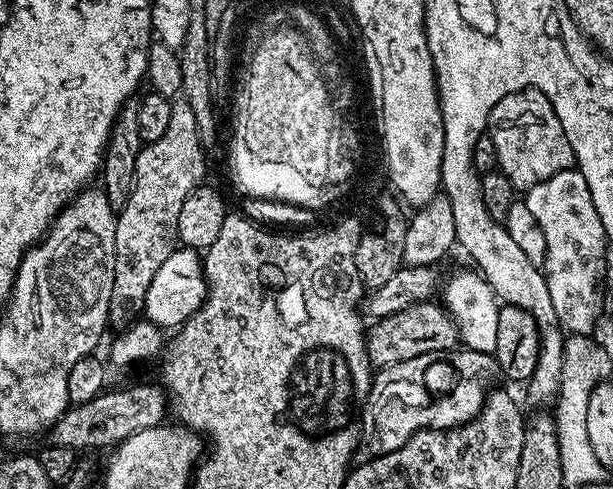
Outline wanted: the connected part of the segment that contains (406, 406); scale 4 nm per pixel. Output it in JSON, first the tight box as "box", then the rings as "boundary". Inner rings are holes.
{"box":[362,353,500,457],"boundary":[[[490,353],[474,354],[475,361],[467,361],[459,369],[459,378],[455,381],[455,386],[451,389],[451,397],[459,404],[459,410],[447,409],[451,405],[451,401],[447,397],[443,397],[439,401],[439,405],[443,410],[436,415],[431,421],[431,409],[427,404],[431,401],[431,388],[435,385],[435,369],[431,366],[433,363],[432,355],[421,355],[417,359],[409,359],[408,361],[391,365],[387,368],[380,368],[374,374],[371,390],[367,396],[367,401],[363,404],[362,420],[365,422],[365,429],[371,432],[371,457],[383,457],[387,453],[392,453],[400,449],[406,441],[421,429],[453,429],[460,423],[466,423],[471,420],[473,411],[478,410],[481,405],[481,399],[486,398],[491,385],[495,381],[495,377],[500,376],[499,364],[496,363],[494,356]]]}

